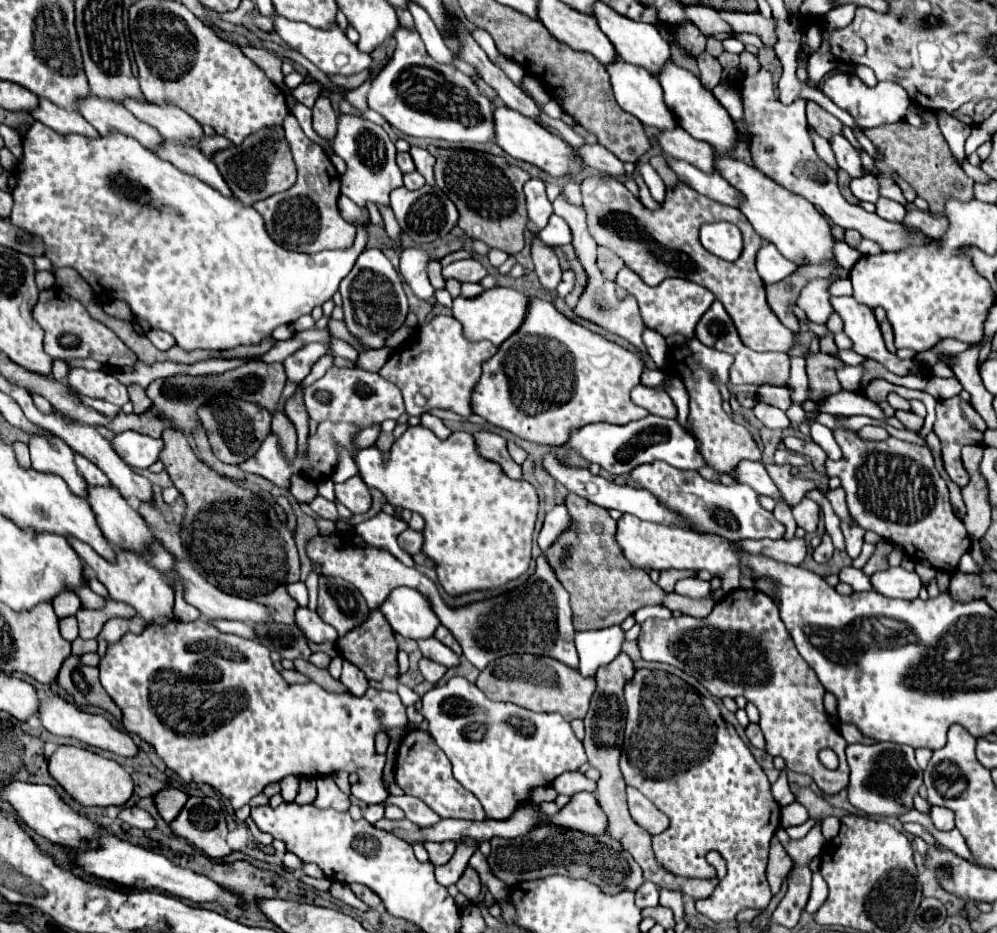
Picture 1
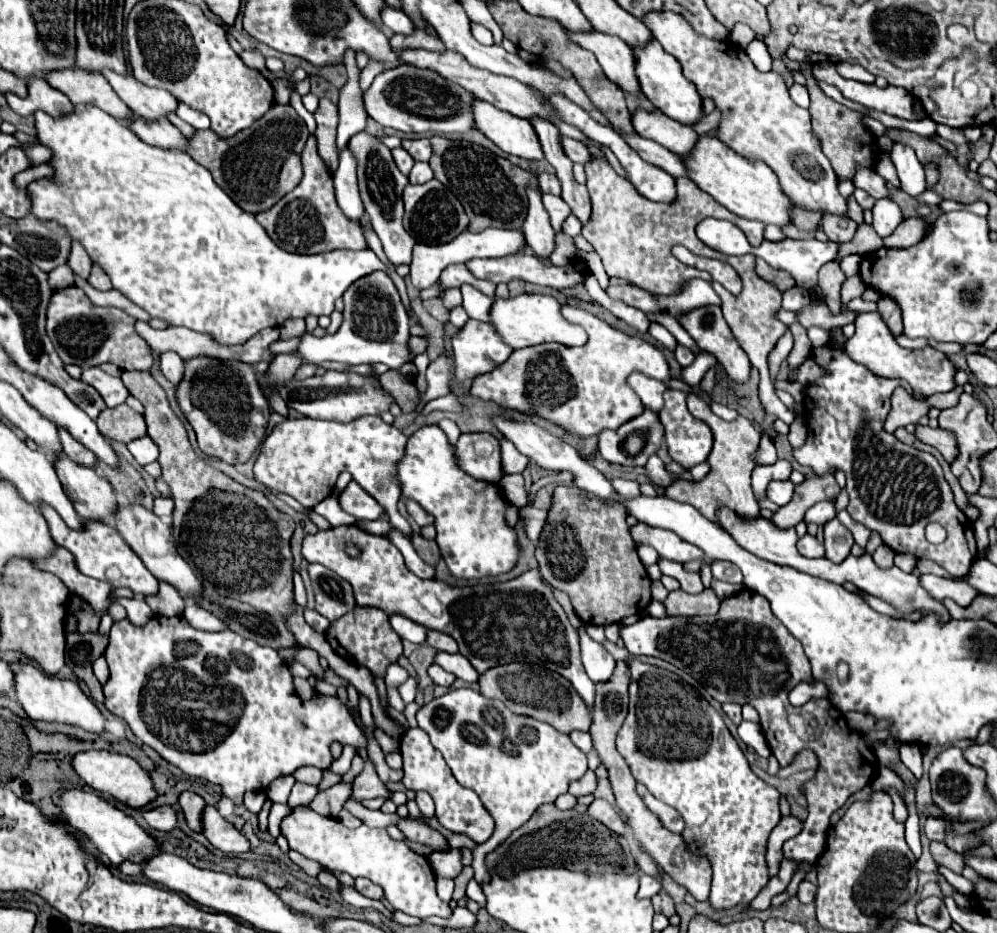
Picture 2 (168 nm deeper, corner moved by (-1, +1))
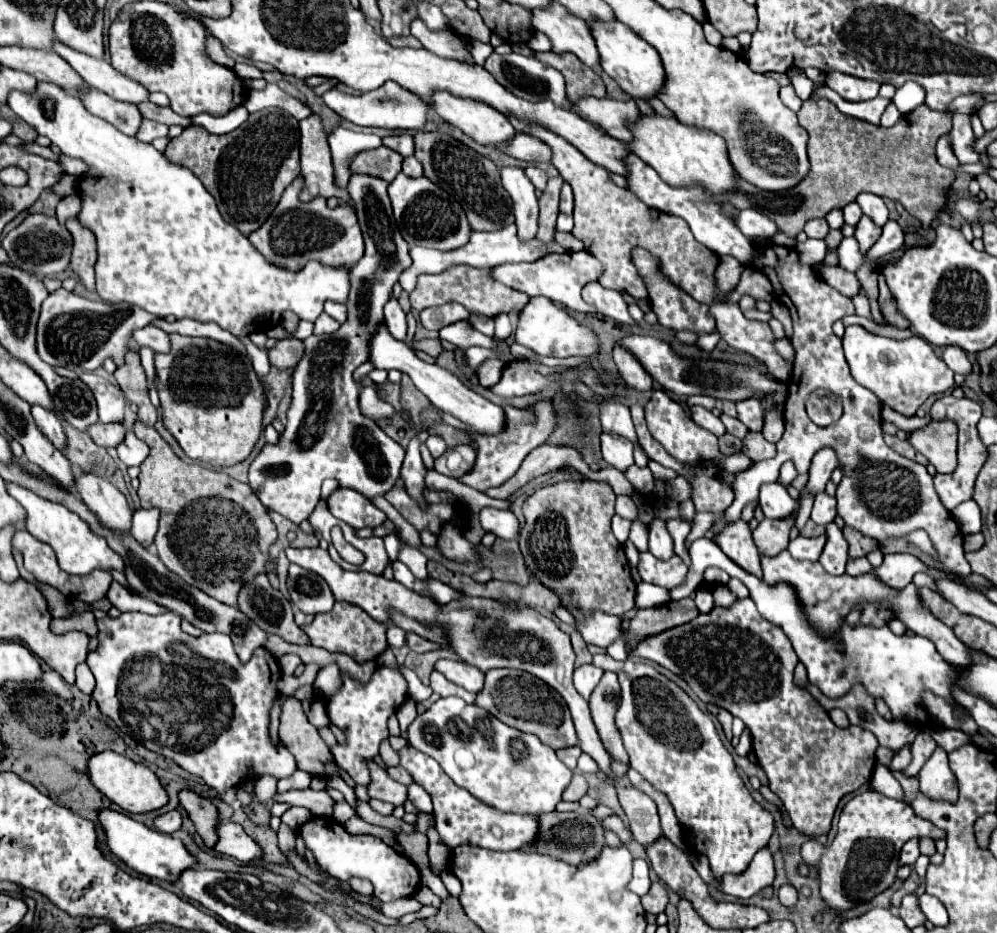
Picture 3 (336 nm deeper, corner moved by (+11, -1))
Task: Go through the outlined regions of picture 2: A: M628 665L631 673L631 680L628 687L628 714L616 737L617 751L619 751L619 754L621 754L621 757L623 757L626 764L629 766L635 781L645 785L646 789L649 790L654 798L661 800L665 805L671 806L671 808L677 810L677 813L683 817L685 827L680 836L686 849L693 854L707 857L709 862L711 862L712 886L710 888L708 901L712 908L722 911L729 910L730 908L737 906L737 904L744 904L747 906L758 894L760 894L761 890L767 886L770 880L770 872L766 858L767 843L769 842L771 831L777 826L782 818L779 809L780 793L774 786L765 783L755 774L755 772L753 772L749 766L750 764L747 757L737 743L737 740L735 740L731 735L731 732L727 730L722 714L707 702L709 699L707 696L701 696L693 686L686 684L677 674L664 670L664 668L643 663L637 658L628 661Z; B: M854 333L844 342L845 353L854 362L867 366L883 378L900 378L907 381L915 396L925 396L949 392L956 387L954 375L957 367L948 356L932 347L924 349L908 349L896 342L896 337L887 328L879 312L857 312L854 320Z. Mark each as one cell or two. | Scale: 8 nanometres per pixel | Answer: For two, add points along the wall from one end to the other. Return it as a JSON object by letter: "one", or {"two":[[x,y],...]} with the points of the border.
{"A":"one","B":"one"}

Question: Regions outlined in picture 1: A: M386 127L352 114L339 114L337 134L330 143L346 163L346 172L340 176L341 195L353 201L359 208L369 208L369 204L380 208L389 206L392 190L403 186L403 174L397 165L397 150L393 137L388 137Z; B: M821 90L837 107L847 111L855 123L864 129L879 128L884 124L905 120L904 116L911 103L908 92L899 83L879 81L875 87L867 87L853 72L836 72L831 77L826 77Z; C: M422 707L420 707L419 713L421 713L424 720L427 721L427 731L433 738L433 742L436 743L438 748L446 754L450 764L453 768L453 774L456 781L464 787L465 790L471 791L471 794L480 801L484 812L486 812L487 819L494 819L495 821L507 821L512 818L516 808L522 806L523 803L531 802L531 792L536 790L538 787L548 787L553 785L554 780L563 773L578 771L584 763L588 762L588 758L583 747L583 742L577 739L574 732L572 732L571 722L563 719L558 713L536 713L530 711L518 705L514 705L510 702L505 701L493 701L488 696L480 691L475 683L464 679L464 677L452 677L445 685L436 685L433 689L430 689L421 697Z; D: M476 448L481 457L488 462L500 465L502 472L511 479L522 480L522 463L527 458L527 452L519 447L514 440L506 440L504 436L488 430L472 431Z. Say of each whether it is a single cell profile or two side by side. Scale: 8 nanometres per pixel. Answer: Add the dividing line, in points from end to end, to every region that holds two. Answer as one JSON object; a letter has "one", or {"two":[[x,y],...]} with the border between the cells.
{"A":"one","B":"one","C":"one","D":{"two":[[507,440],[507,453],[520,465]]}}

